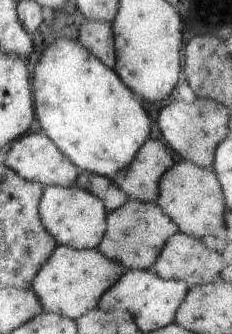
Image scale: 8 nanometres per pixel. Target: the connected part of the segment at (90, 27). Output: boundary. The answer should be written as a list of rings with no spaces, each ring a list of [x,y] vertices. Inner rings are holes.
[[[86,20],[79,30],[78,41],[111,70],[115,68],[113,24]]]

